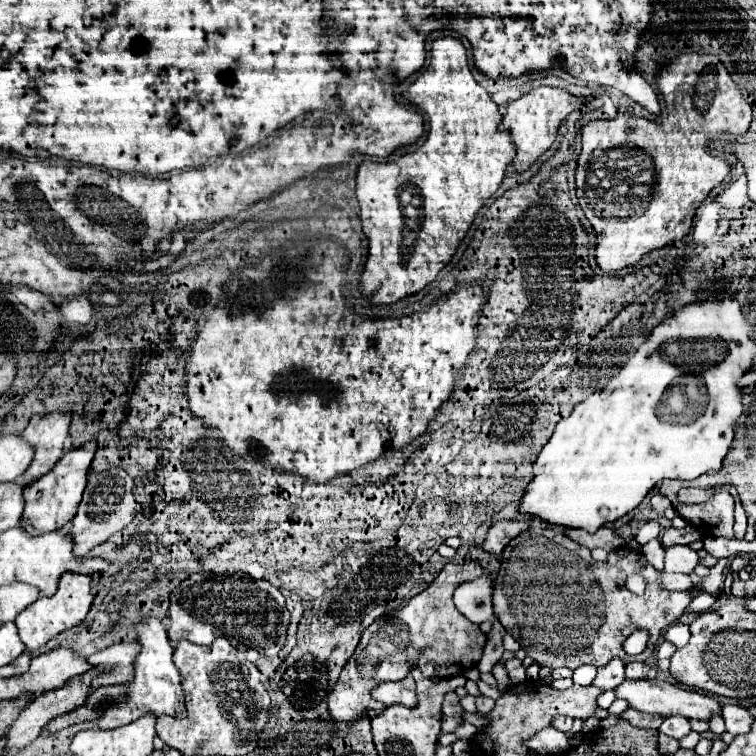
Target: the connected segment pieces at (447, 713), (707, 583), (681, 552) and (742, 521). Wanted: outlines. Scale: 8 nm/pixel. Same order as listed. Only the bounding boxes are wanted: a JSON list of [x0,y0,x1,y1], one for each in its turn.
[[442,692,464,734],[700,558,730,596],[666,546,700,574],[734,504,746,538]]

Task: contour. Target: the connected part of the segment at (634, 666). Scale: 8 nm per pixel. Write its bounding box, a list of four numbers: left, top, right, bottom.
[626,662,656,680]

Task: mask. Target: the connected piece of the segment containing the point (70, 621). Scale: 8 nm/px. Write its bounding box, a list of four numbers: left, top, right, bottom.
[16,574,92,650]

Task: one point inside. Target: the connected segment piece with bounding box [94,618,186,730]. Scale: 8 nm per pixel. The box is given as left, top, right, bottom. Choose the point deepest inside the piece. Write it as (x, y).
(156, 690)

